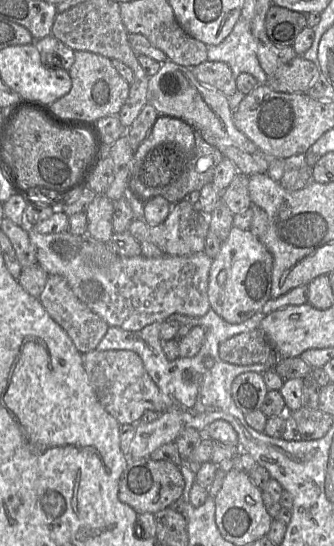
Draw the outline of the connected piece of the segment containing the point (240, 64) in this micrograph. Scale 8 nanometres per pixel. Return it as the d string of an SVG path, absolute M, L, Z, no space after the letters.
M242 17L220 44L207 47L207 61L226 63L235 79L241 73L248 73L257 80L258 85L266 85L268 76L259 64L256 40L250 23Z

